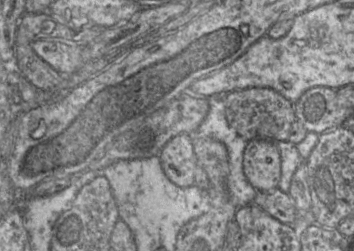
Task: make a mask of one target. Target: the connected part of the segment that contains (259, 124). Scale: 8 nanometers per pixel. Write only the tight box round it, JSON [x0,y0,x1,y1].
[224,88,296,142]

